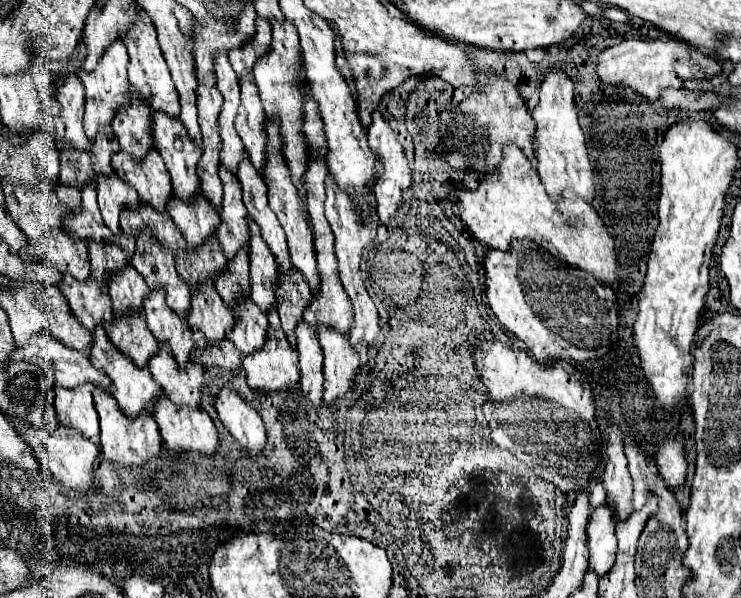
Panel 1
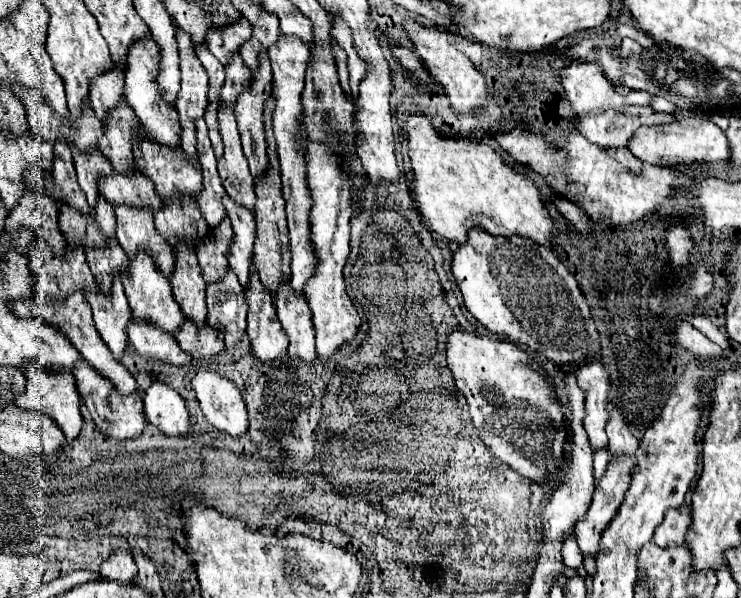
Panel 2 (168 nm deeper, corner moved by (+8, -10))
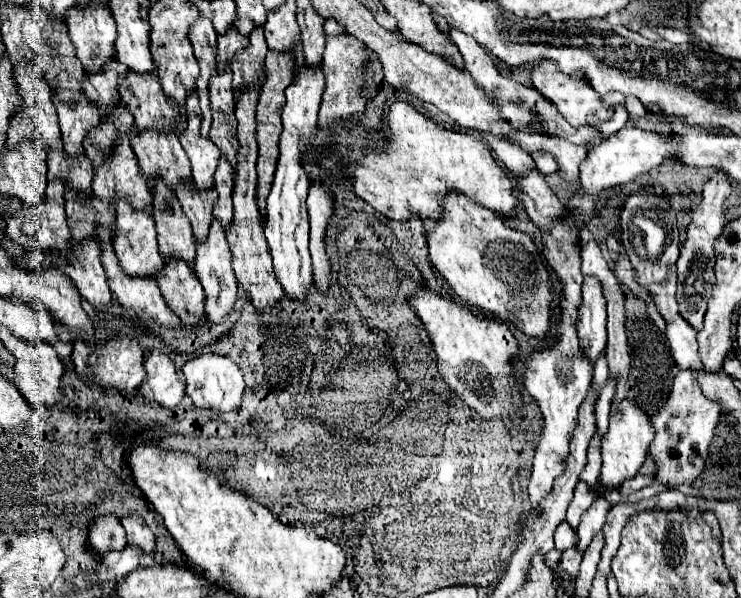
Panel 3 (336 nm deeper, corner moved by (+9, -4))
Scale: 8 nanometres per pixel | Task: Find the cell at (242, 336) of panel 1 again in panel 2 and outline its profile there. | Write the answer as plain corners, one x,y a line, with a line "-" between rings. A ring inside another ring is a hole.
230,268
222,280
208,282
206,304
206,320
222,332
226,348
234,348
234,344
240,342
244,336
248,306
244,302
244,288

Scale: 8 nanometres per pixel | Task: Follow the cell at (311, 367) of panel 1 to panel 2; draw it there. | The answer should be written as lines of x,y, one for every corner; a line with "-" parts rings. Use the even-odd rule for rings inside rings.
280,284
276,292
276,312
284,326
284,332
290,338
288,354
300,356
306,362
316,358
314,348
314,324
312,324
312,310
308,306
308,298
296,294
290,284

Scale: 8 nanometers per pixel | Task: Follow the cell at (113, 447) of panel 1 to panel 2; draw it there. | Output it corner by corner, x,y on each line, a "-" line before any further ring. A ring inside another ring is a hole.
76,360
76,364
72,366
72,374
76,378
76,386
78,392
84,396
86,400
86,408
92,414
96,426
100,428
100,432
108,438
116,438
116,440
130,440
130,438
138,438
146,426
144,420
144,406
142,406
142,396
138,392
132,392
128,396
122,396
114,384
104,378
100,372
96,372
86,360

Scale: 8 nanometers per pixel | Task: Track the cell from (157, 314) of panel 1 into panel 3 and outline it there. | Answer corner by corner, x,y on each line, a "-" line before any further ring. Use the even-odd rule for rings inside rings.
117,202
115,206
115,238
113,238
113,248
119,260
119,266
123,268
125,274
129,276
139,276
139,278
155,278
165,266
163,258
159,256
157,248
157,234
155,234
155,222
149,214
131,210
127,202

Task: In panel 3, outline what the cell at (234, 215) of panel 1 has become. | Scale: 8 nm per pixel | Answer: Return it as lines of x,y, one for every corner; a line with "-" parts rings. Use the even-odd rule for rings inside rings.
193,92
187,98
187,130
179,134
179,140
183,142
183,148
189,156
193,182
195,182
197,190
209,190
215,186
213,172
217,168
217,160
219,160
221,152
211,140
201,138
201,134
199,134
201,118
203,116
199,110
199,100
197,100
197,94

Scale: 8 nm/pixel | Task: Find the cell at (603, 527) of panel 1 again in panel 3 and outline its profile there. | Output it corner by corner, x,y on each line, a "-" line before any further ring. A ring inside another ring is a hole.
623,400
621,408
611,410
611,420
609,420
609,430
601,440
601,458
603,458
603,466
601,466
601,474
599,474
599,486
591,488
591,494
595,498
605,498
607,492
619,488
627,478
633,478
639,468
645,462
649,444
655,436
655,430
647,418
645,412
641,412
631,400

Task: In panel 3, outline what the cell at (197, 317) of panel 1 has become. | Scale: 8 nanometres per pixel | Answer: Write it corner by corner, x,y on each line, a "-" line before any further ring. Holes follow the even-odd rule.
159,180
153,188
153,216
157,226
159,254
165,262
183,260
191,268
195,266
195,236
191,232
191,224
183,214
177,196

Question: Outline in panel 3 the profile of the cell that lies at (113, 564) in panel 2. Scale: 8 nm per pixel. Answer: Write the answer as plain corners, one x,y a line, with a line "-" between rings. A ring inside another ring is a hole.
101,516
91,524
89,542
91,542
91,546
95,546
95,550
99,550
99,554
103,554
103,552
111,552
111,550
123,550
123,546
127,544
127,538
125,538
125,530
117,518

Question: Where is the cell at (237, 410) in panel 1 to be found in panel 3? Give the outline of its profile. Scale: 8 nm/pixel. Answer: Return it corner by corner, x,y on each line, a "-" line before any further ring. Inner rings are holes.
199,356
193,358
191,362
187,362
183,366
183,374
187,378
187,396
193,400
195,406
205,408
205,410
237,410
241,406
243,400
243,376
241,370
237,368
237,364
233,364
229,358
225,356

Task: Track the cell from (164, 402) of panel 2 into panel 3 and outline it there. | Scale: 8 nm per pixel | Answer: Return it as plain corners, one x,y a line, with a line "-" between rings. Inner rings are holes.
153,350
145,360
147,380
141,386
145,400
155,400
159,406
173,410
185,396
185,384
179,380
177,370
167,354

